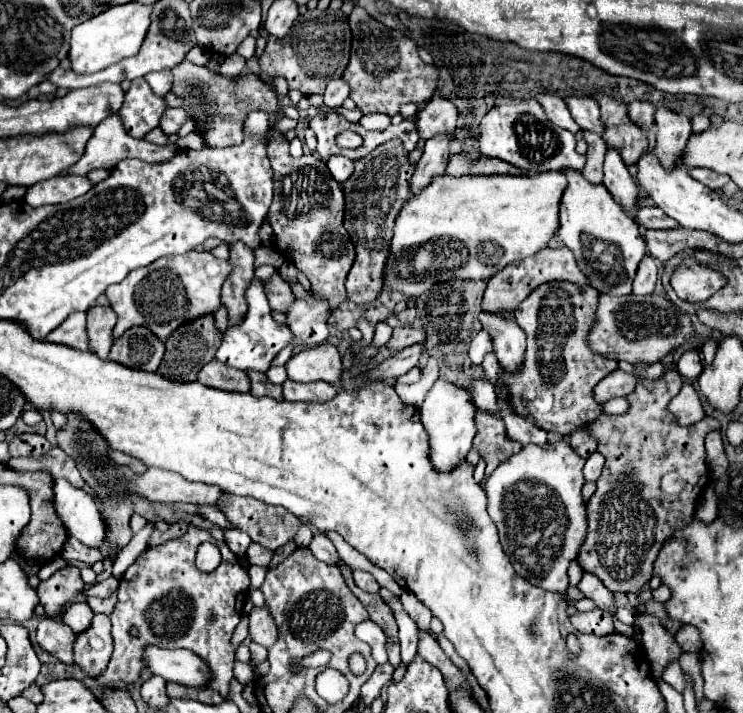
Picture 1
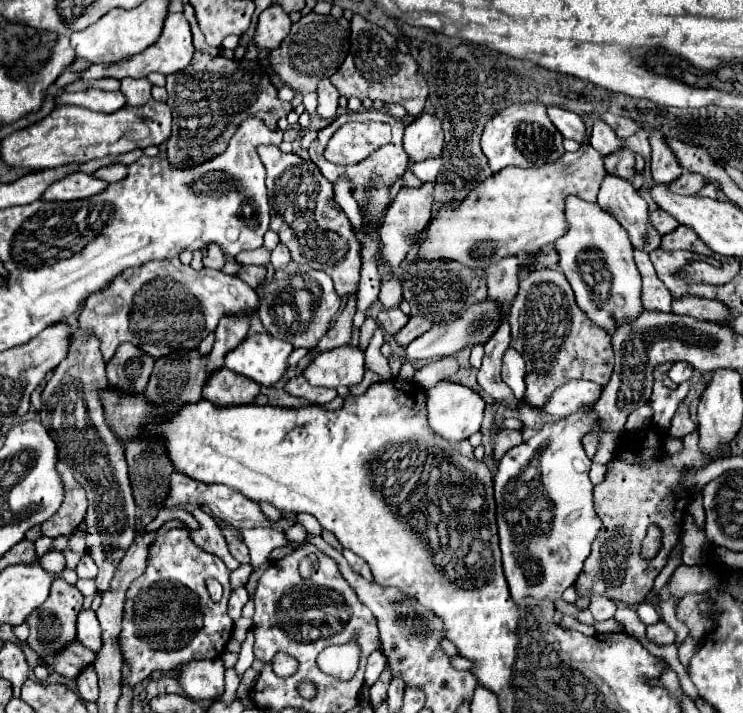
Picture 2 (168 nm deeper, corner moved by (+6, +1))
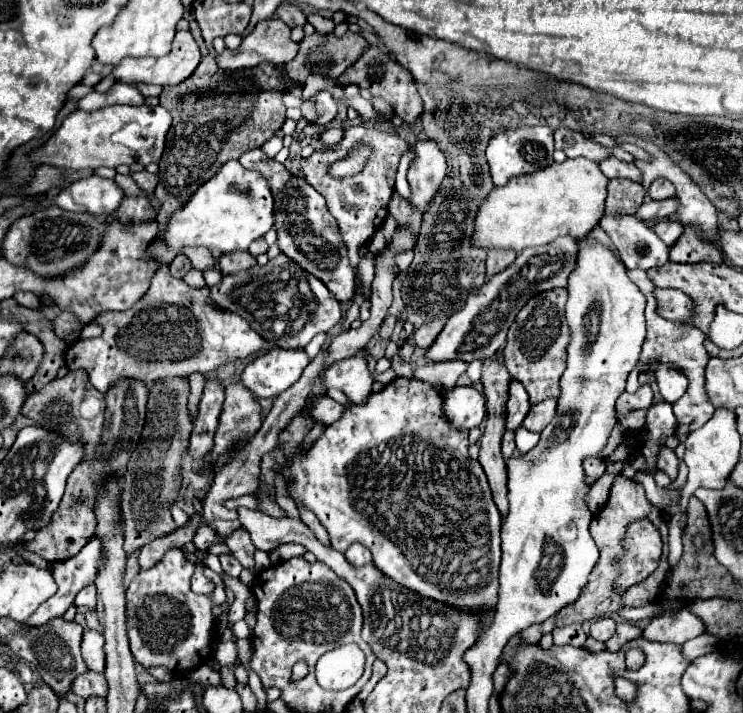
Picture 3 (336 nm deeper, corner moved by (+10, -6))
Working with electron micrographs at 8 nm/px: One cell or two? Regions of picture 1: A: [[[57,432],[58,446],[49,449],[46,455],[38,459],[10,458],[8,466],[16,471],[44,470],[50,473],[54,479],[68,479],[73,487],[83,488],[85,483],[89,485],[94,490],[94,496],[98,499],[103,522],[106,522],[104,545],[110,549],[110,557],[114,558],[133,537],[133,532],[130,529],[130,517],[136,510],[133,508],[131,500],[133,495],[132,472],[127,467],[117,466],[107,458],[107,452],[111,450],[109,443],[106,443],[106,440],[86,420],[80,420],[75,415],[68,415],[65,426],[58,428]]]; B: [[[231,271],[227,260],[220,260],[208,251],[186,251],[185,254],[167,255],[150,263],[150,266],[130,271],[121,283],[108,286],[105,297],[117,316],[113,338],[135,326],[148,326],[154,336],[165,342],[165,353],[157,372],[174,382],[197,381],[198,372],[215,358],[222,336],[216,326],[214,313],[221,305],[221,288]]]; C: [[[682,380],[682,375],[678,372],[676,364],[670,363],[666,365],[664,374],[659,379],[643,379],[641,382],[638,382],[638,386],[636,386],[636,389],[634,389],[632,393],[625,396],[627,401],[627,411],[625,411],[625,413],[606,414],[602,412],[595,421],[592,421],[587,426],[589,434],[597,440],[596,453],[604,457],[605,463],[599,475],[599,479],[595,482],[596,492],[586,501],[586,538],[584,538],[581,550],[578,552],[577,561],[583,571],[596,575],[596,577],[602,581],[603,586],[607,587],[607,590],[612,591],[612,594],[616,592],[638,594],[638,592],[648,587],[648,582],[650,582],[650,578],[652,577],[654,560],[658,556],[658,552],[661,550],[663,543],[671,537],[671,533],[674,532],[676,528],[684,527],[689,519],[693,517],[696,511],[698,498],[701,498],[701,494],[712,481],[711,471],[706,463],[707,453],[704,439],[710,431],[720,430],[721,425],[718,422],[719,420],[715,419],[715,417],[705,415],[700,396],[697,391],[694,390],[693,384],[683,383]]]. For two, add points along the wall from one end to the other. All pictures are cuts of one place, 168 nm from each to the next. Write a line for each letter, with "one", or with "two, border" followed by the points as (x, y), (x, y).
A: two, border (57, 447), (61, 447), (73, 459), (81, 478), (85, 482)
B: two, border (213, 314), (203, 314), (190, 321), (183, 322), (165, 339), (165, 342)
C: two, border (683, 383), (668, 402), (667, 409), (683, 425), (691, 424), (705, 415)

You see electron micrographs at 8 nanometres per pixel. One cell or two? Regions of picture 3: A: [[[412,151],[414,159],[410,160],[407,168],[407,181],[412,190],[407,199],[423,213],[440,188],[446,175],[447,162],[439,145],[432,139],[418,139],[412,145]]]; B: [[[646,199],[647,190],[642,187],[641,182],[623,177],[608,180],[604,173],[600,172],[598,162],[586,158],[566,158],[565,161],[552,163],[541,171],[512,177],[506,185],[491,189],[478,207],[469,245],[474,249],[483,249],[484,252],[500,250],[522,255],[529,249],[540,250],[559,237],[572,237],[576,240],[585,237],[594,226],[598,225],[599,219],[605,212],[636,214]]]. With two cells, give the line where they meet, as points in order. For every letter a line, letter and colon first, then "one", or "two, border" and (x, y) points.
A: one
B: two, border (609, 180), (606, 183), (606, 195), (604, 197), (605, 211)

